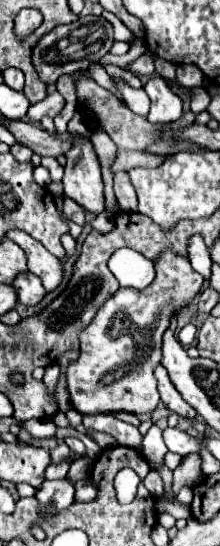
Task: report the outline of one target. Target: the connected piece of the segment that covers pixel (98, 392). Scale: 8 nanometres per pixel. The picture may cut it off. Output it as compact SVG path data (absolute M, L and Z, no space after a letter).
M164 250L154 262L156 278L144 290L120 288L98 310L90 326L82 330L80 358L68 366L68 388L72 406L80 414L132 412L150 414L160 402L154 370L160 364L160 346L170 320L188 306L202 290L204 278L192 270L182 254Z

